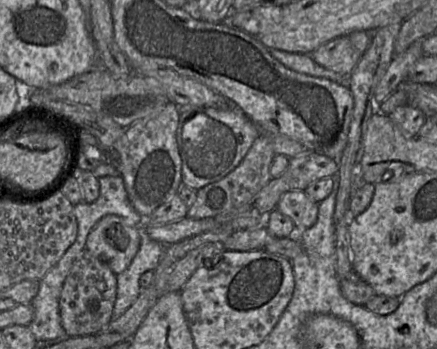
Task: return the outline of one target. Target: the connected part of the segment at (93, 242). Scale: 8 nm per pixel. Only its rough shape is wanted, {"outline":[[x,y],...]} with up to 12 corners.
{"outline":[[109,214],[85,250],[118,275],[129,267],[140,226]]}

